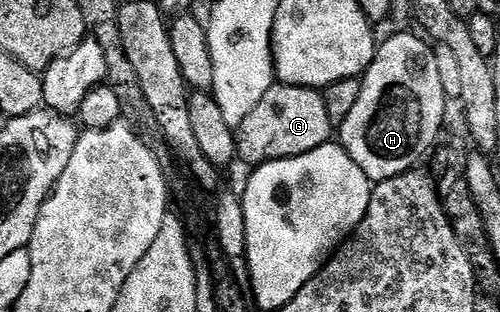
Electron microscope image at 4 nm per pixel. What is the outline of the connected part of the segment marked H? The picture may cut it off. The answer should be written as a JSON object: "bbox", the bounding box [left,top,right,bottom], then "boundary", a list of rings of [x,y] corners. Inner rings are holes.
{"bbox":[340,35,448,185],"boundary":[[[394,35],[377,44],[370,68],[361,76],[362,88],[356,106],[340,124],[340,146],[350,154],[352,161],[356,161],[356,165],[360,165],[360,169],[364,169],[371,184],[377,185],[385,179],[402,175],[405,171],[415,170],[421,164],[418,162],[435,150],[439,142],[438,134],[443,134],[448,96],[444,81],[440,81],[440,68],[436,65],[434,56],[435,48],[423,39],[418,35]]]}

